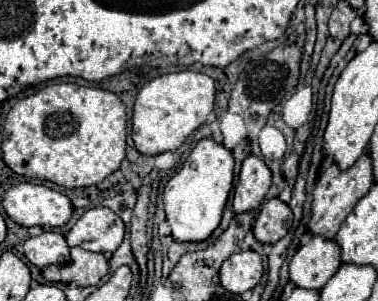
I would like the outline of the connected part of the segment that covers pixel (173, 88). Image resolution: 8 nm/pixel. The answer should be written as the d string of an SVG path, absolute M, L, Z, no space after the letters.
M184 70L158 76L150 80L136 96L132 114L132 138L138 152L156 156L168 150L180 148L186 138L206 122L208 114L214 110L216 86L214 80L202 72Z

